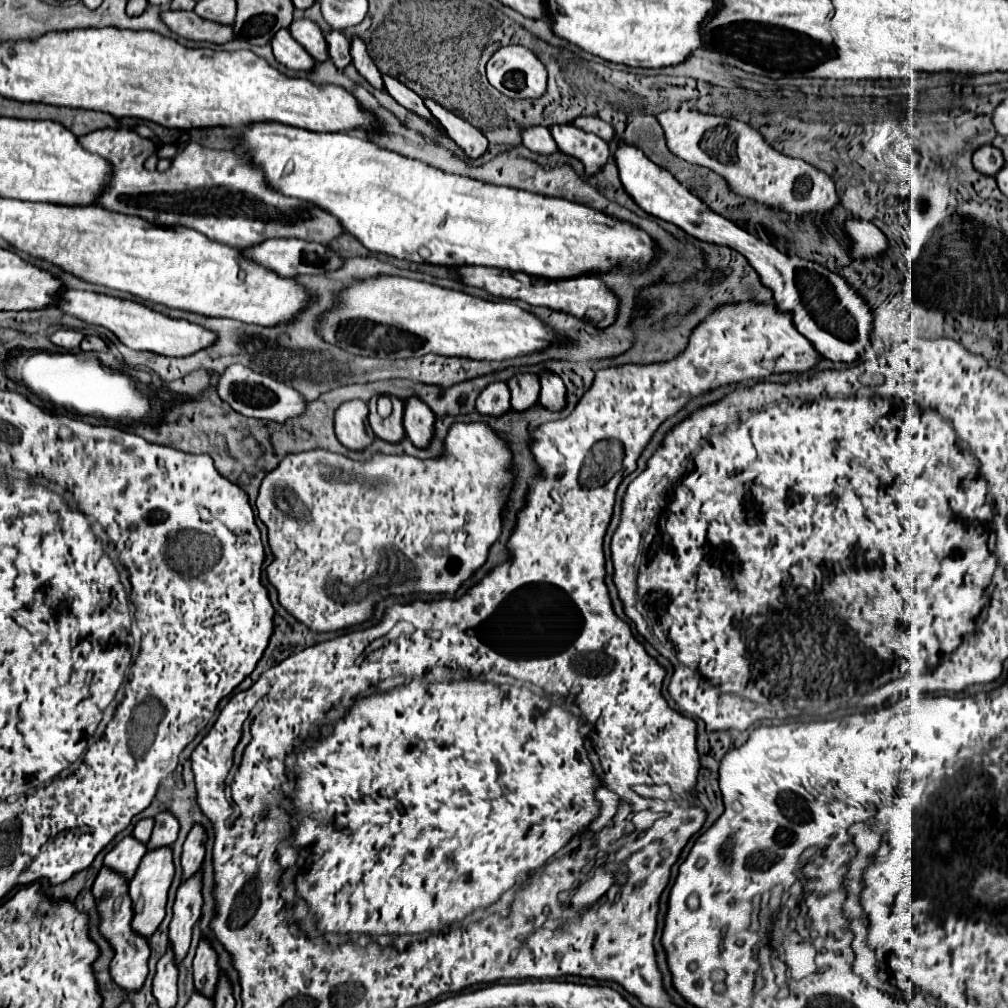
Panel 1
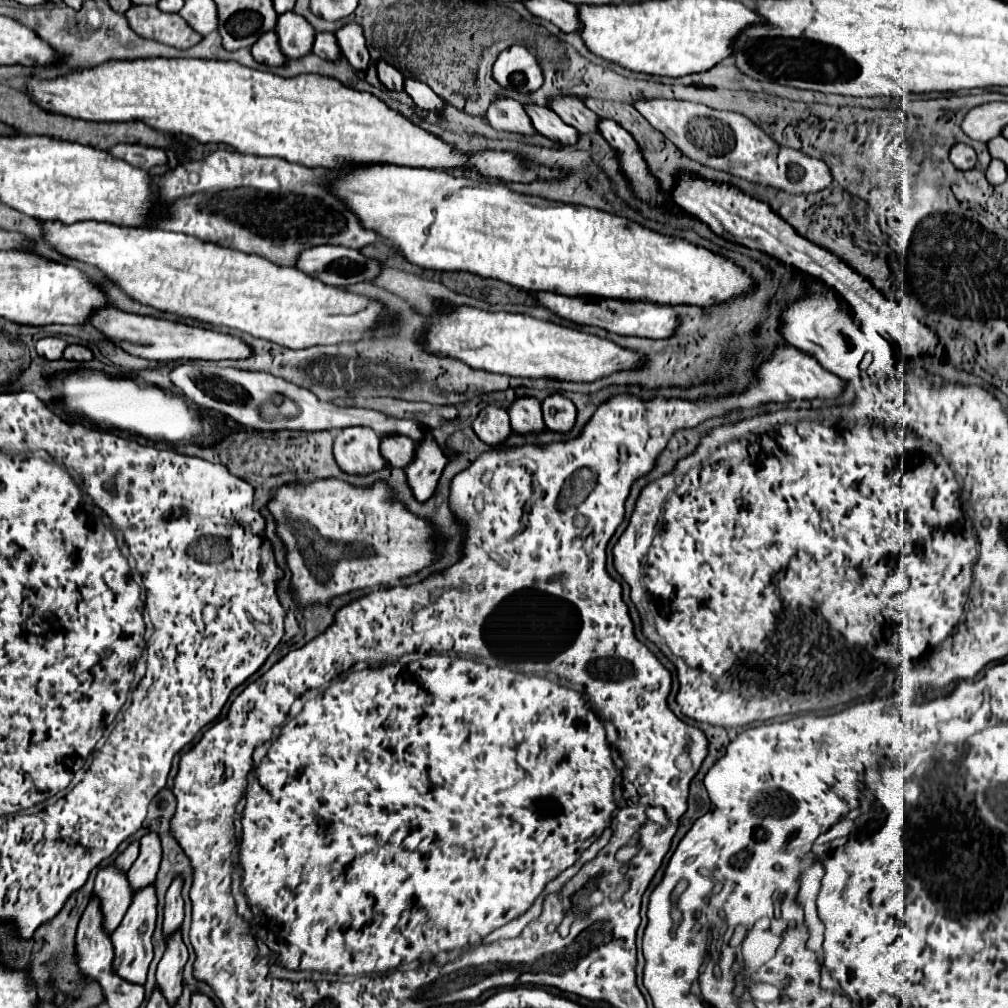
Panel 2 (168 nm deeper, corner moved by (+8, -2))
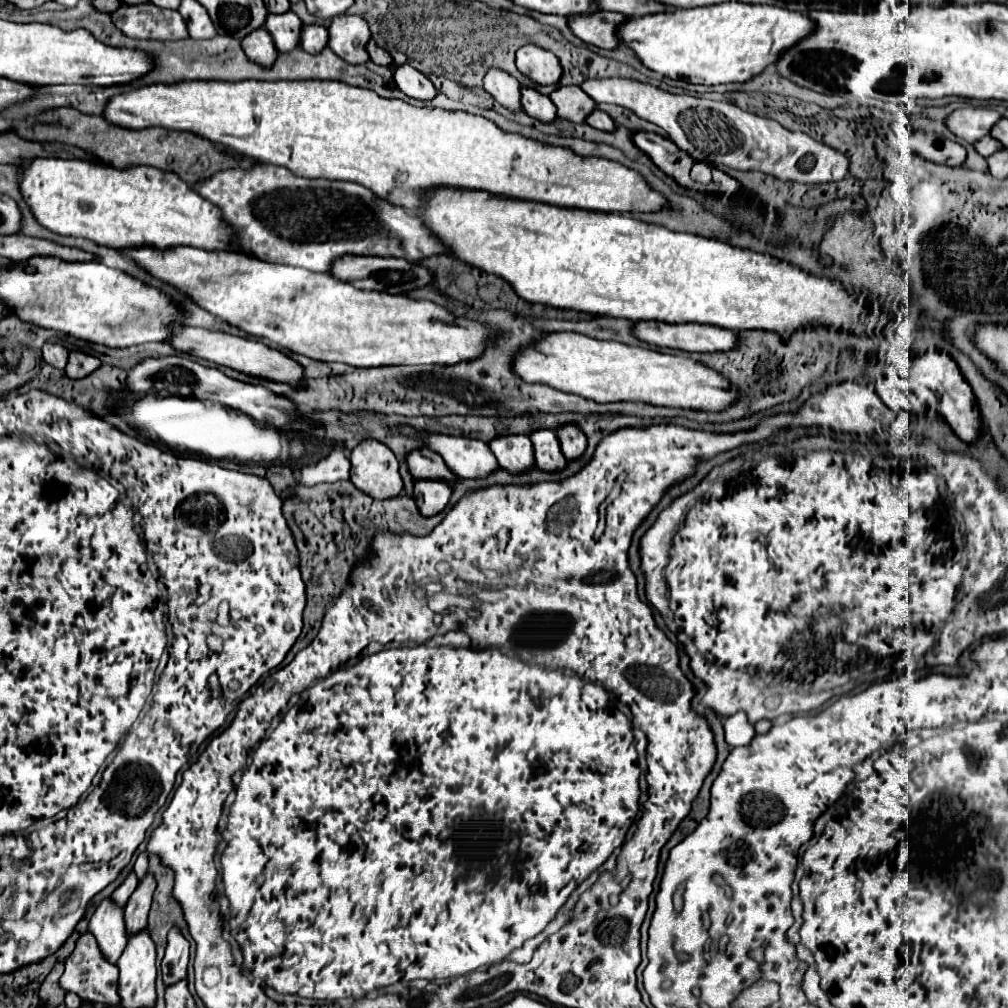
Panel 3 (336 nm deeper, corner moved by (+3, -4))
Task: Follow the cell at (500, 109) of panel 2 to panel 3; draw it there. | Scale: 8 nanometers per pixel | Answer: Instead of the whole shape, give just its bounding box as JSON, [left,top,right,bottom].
[483,69,521,113]

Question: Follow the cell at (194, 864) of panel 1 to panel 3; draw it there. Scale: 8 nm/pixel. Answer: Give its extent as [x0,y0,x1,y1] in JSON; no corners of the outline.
[161,929,189,985]

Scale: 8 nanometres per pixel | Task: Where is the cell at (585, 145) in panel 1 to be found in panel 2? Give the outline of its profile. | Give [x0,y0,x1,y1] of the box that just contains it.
[524,103,578,145]

